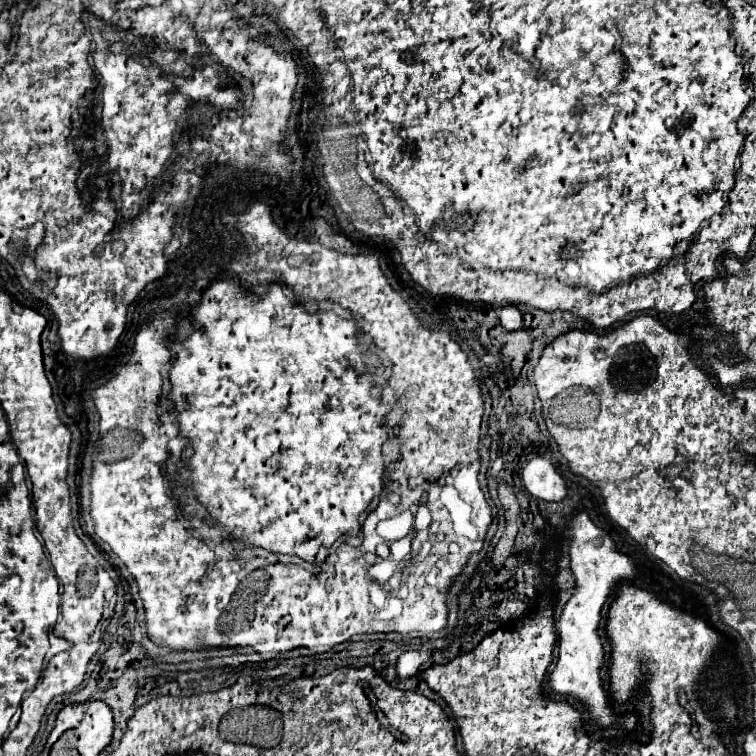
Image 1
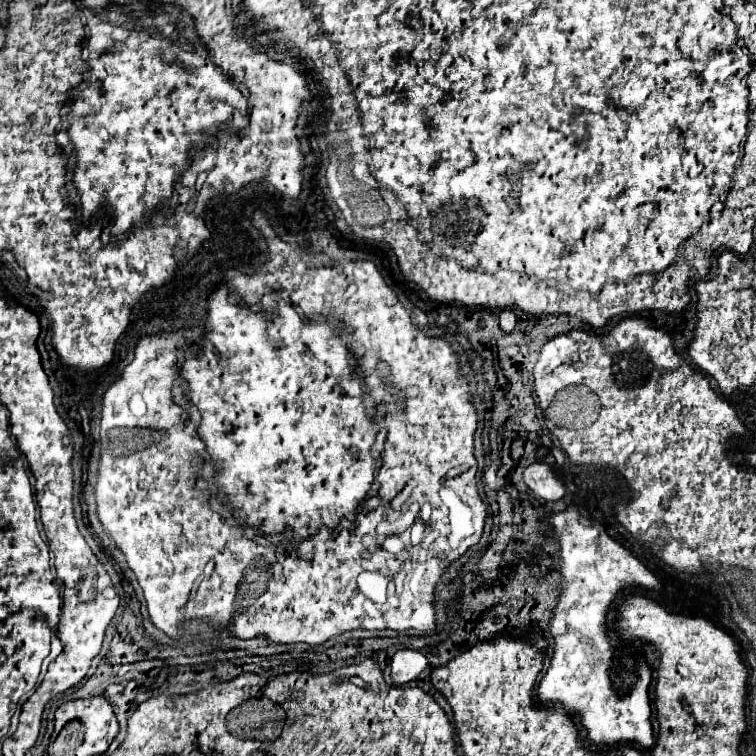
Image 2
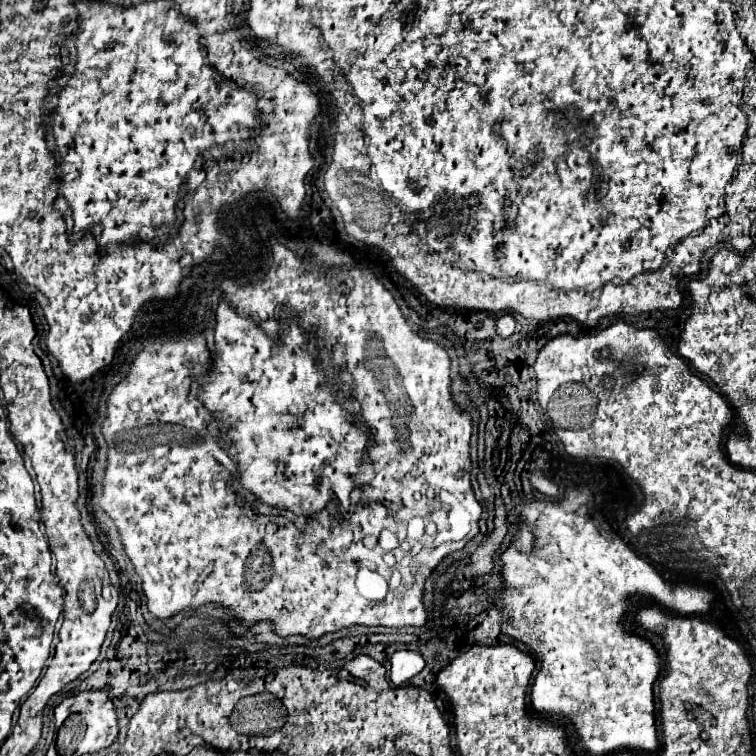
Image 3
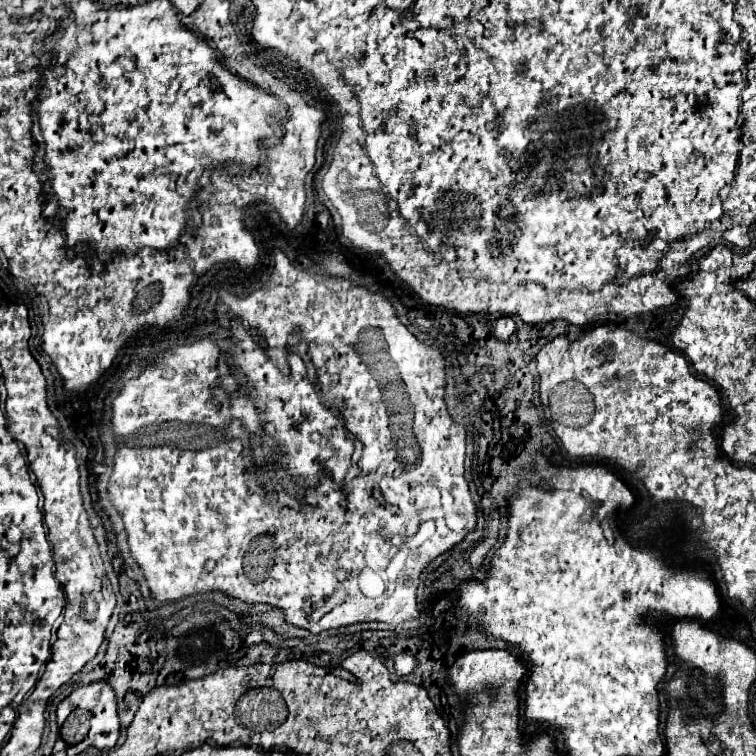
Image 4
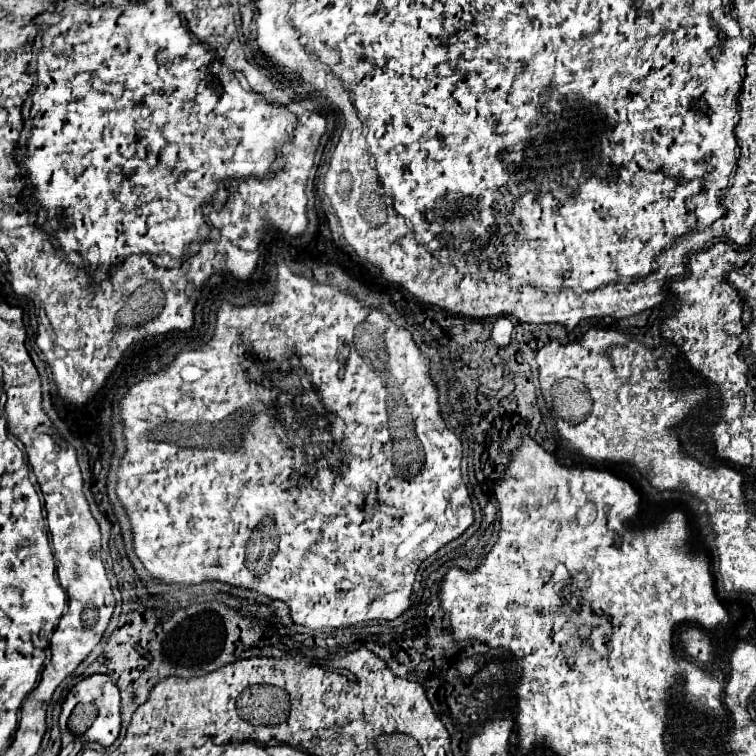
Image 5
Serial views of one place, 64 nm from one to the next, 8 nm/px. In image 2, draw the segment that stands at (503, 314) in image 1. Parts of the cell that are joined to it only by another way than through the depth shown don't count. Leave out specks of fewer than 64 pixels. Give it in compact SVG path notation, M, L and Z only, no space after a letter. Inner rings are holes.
M502 310L500 312L500 328L504 332L512 332L516 324L518 324L518 316L514 310Z

